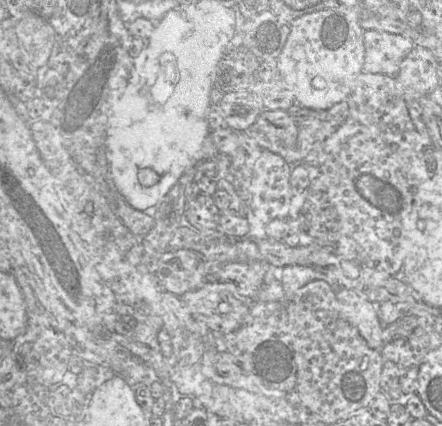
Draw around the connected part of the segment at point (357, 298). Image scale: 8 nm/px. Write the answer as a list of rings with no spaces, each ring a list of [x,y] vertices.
[[[338,288],[336,299],[344,318],[354,326],[371,349],[383,345],[383,325],[377,315],[377,307],[361,293]]]

